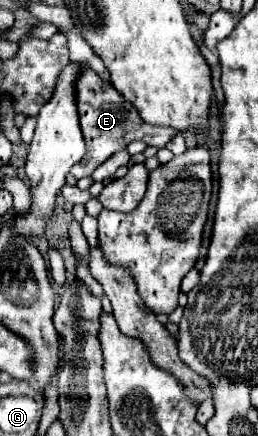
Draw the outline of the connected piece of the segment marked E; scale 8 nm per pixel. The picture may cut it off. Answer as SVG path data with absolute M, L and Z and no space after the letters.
M84 66L78 78L78 112L80 112L80 124L86 140L86 158L74 166L70 172L74 174L76 180L90 176L104 160L108 160L114 152L126 148L134 140L144 140L148 146L164 148L166 142L176 134L170 128L162 126L150 126L144 120L138 120L138 112L132 108L132 104L126 104L122 96L114 90L110 82L104 82L92 68Z

